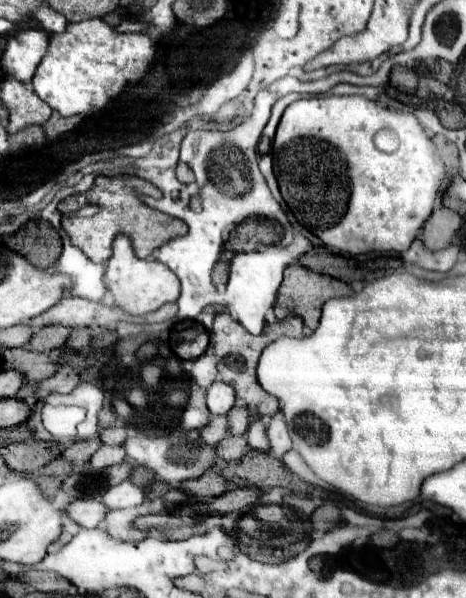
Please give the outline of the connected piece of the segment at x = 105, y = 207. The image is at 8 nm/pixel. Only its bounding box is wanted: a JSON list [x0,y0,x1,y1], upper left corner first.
[58,177,188,263]

